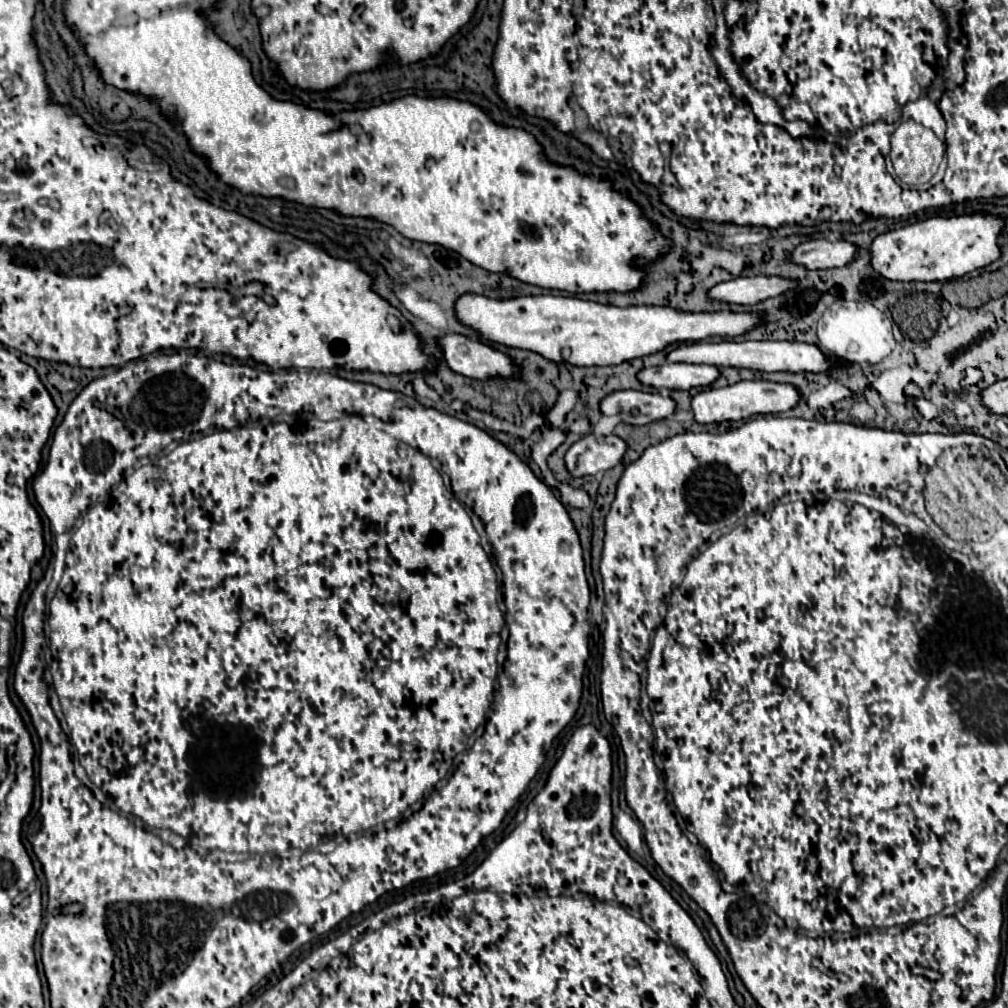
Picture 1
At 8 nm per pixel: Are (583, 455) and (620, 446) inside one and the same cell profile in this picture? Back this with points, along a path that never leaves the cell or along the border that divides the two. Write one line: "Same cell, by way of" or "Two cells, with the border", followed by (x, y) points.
Same cell, by way of (615, 453)

